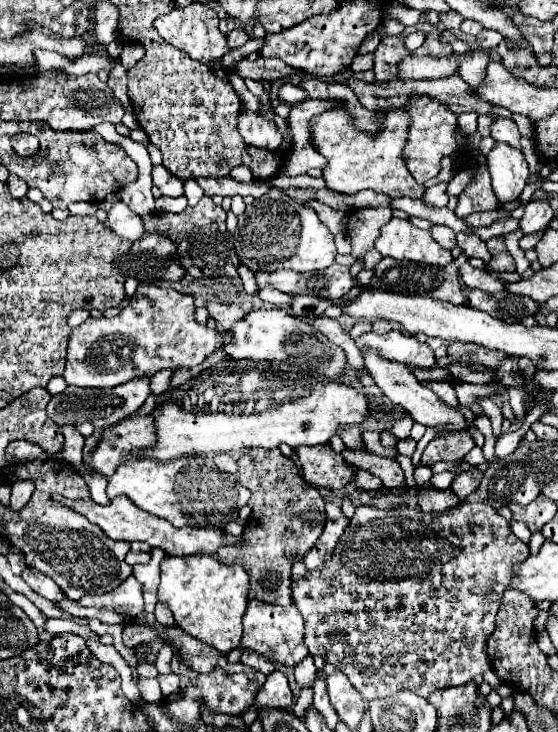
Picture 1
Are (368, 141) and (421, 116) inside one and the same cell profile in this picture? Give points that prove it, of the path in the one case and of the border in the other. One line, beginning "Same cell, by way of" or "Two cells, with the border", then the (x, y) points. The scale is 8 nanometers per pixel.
Two cells, with the border (405, 107), (411, 116), (412, 125), (410, 126), (409, 138), (407, 146), (404, 148), (403, 157), (409, 173), (412, 173), (417, 183), (423, 185)

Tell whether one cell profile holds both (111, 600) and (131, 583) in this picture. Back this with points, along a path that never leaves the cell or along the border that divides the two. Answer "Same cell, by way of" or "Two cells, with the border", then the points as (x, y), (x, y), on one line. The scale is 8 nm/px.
Same cell, by way of (126, 598)

